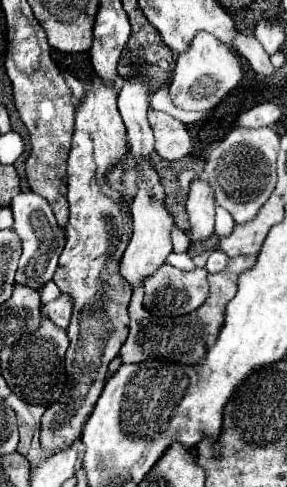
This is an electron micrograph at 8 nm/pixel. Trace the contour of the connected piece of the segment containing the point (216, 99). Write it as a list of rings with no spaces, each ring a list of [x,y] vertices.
[[[200,31],[192,39],[188,51],[180,53],[176,59],[174,77],[170,83],[170,97],[178,107],[186,111],[210,111],[222,101],[226,93],[230,93],[240,83],[242,77],[244,67],[240,63],[240,55],[214,35]]]

